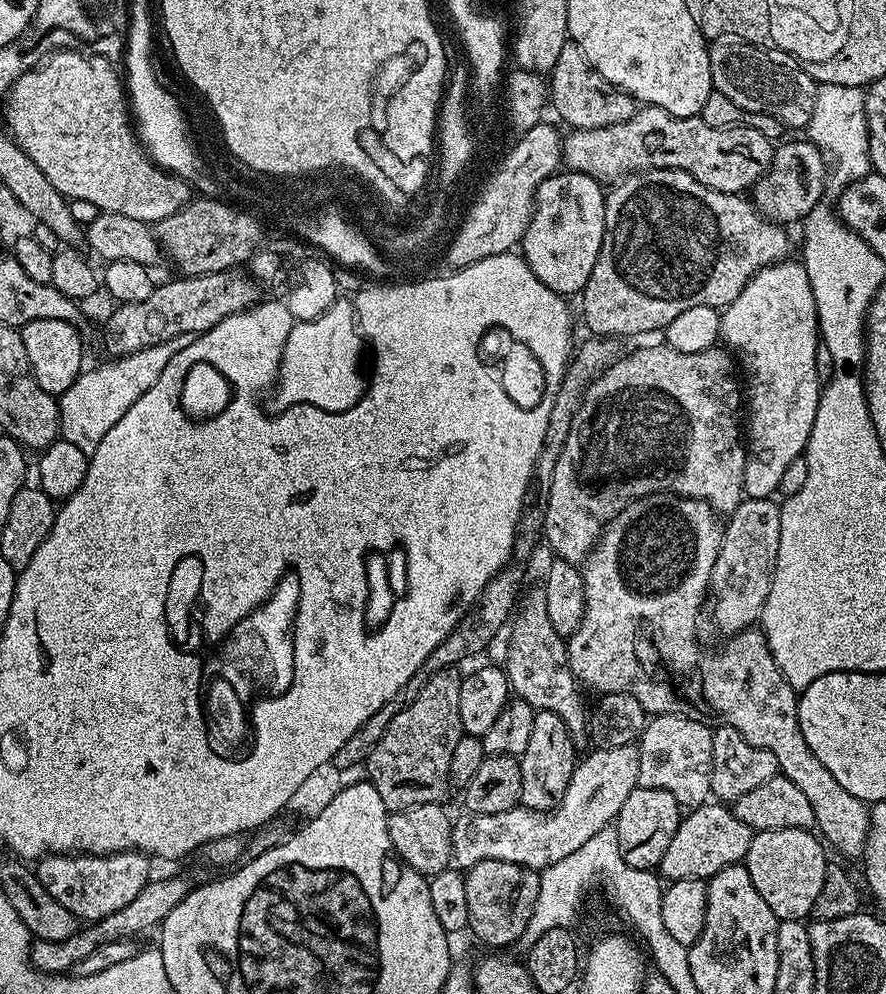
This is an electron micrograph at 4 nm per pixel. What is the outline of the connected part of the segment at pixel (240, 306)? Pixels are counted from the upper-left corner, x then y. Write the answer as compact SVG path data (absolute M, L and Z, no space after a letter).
M244 270L211 272L205 276L184 276L180 280L157 283L150 298L113 307L104 324L104 348L108 356L129 356L138 350L158 346L175 336L209 332L218 322L239 312L246 312L261 303L262 288Z

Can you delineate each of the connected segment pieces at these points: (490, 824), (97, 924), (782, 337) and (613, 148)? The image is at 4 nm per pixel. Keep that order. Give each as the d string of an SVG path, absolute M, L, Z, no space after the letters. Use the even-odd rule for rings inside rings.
M627 744L592 750L588 754L573 770L566 794L562 794L559 804L547 814L517 806L502 814L457 815L452 826L455 867L467 870L483 860L497 860L543 870L554 866L554 862L562 862L562 858L590 842L598 830L609 827L615 821L618 810L622 810L626 798L630 798L632 791L638 787L640 750L636 744Z
M164 876L161 880L156 879L149 879L148 884L142 886L141 892L127 906L122 906L122 910L114 910L114 914L81 927L70 938L64 938L62 942L33 939L28 951L28 959L32 961L32 967L38 972L46 973L47 976L68 974L75 969L78 962L82 962L82 958L86 958L86 954L98 950L98 946L121 938L136 938L139 932L152 927L155 929L163 924L166 914L170 914L170 910L174 910L178 902L188 897L194 884L184 876Z
M789 258L778 264L768 264L746 282L742 294L723 309L720 317L720 334L729 349L737 348L748 363L748 376L752 385L746 392L752 397L746 400L746 455L744 457L744 494L749 500L769 498L779 489L782 473L794 458L803 456L808 446L810 430L814 426L814 414L820 401L821 381L816 374L814 354L822 343L818 314L814 306L814 290L810 290L810 278L806 278L803 263Z
M651 106L637 107L635 116L614 126L573 128L563 137L563 141L563 167L601 182L615 182L634 172L649 172L652 168L673 168L698 178L698 182L702 182L702 186L710 186L710 190L737 194L751 189L762 179L764 172L772 164L774 151L773 141L768 140L766 134L758 134L758 130L706 126L706 122L699 116L671 116L664 108Z

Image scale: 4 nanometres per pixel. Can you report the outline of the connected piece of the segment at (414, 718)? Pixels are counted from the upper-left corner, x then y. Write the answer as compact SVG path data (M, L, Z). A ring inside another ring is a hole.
M455 667L441 668L433 672L421 683L419 692L411 697L409 708L401 707L393 720L386 726L382 738L372 747L368 755L366 769L367 779L378 790L382 802L388 807L389 813L406 810L415 804L438 804L447 801L450 789L450 757L454 754L454 746L458 746L460 737L465 735L462 718L458 714L458 694L462 690L460 685L461 673L456 673Z

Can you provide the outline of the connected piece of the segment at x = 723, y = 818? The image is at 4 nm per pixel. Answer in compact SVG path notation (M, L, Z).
M720 802L701 804L691 809L681 819L674 838L670 838L670 846L666 846L666 854L662 854L658 872L665 881L702 880L709 881L718 870L731 864L739 864L750 850L754 830L746 826L732 812L731 807Z

